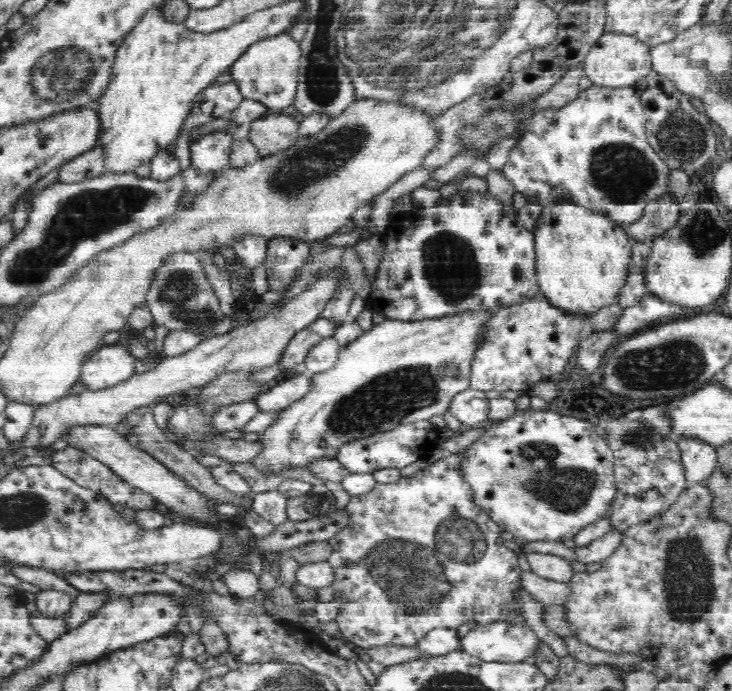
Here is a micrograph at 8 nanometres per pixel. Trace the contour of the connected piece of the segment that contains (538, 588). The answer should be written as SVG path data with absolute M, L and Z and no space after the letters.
M530 572L521 575L522 589L528 591L532 599L544 605L563 605L570 598L570 585L541 578Z

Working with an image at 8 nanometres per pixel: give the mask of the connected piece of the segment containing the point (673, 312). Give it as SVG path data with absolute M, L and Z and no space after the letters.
M647 292L637 305L625 308L610 329L618 331L618 334L631 334L654 320L661 320L668 316L682 316L688 312L692 312L692 310L678 310L678 305L662 301L654 294Z

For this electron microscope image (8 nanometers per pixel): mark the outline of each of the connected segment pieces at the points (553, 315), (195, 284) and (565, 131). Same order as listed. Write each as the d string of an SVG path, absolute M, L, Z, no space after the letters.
M540 297L497 308L486 322L486 330L472 358L469 387L482 392L529 391L533 384L542 379L560 377L576 352L576 338L587 317L552 306Z
M188 252L170 256L164 265L157 268L145 300L144 304L151 310L156 325L166 326L170 331L188 330L202 333L204 340L214 337L214 326L226 317L219 307L218 297L206 278L204 268L200 265L199 255Z
M590 86L587 90L581 90L580 94L563 107L538 111L534 115L530 126L521 134L517 143L510 149L509 156L503 166L502 172L505 177L512 182L515 192L521 192L529 201L538 203L543 207L548 205L551 200L560 201L562 198L570 202L576 202L580 206L588 206L590 210L597 210L607 214L607 217L620 225L636 222L648 203L659 199L668 193L668 175L671 168L656 154L650 146L645 133L645 112L638 95L633 90L633 86L626 86L624 89L606 88L604 86Z

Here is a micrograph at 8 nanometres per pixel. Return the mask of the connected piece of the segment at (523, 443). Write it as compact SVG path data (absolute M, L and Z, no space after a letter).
M517 409L511 418L496 422L490 430L486 430L466 450L465 456L462 472L466 474L465 481L473 488L474 503L490 515L502 531L512 532L513 540L520 545L535 540L555 540L561 543L572 540L582 528L603 514L611 513L610 506L617 494L614 456L607 440L598 436L594 426L586 420L560 416L552 410Z

